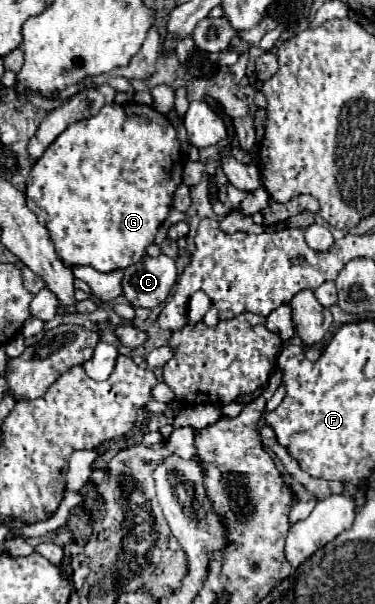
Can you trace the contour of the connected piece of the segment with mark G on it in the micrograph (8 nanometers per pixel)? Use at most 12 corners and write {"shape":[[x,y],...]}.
{"shape":[[109,104],[33,164],[63,264],[127,268],[181,184],[175,128]]}

